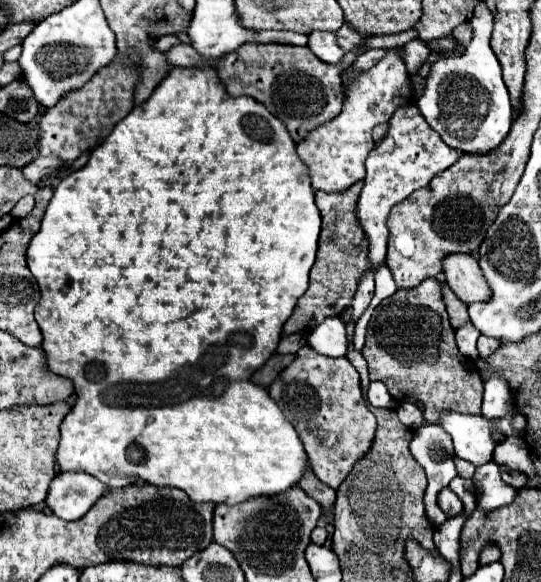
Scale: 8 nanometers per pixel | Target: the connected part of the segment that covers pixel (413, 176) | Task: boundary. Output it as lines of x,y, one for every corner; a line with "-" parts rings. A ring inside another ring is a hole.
415,104
401,106
393,112
393,116
389,120
387,136
381,142
377,142
375,148
371,150
371,154
367,156
365,186
363,186
359,202
357,202
357,216
367,234
367,240
369,240
369,260
371,260
373,268
365,274
365,278
361,278
359,288
355,292
355,298
351,304
355,322
367,310
367,306
373,298
373,290
375,290
373,274
375,274
377,266
381,266
381,262
385,262
387,236
389,236
389,228
387,228
389,210
397,202
409,198
409,194
415,192
417,188
427,186
435,174
439,174
445,168
449,168
451,164
455,164
457,158
459,158
459,152
455,152
441,140
441,136
425,122
425,118
421,118
421,112

